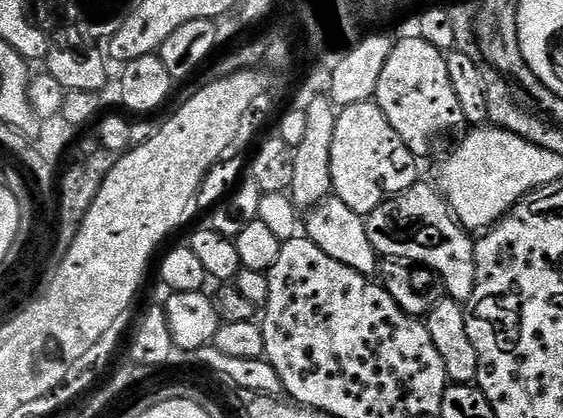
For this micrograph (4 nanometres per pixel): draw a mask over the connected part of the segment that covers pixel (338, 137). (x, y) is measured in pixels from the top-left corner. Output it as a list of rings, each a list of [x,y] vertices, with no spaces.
[[[374,102],[367,104],[351,104],[349,108],[339,109],[334,126],[334,146],[330,146],[330,174],[332,175],[332,191],[350,210],[367,218],[381,202],[389,196],[397,196],[405,192],[411,184],[417,183],[416,164],[418,158],[398,138],[398,130],[390,126],[386,114]]]

